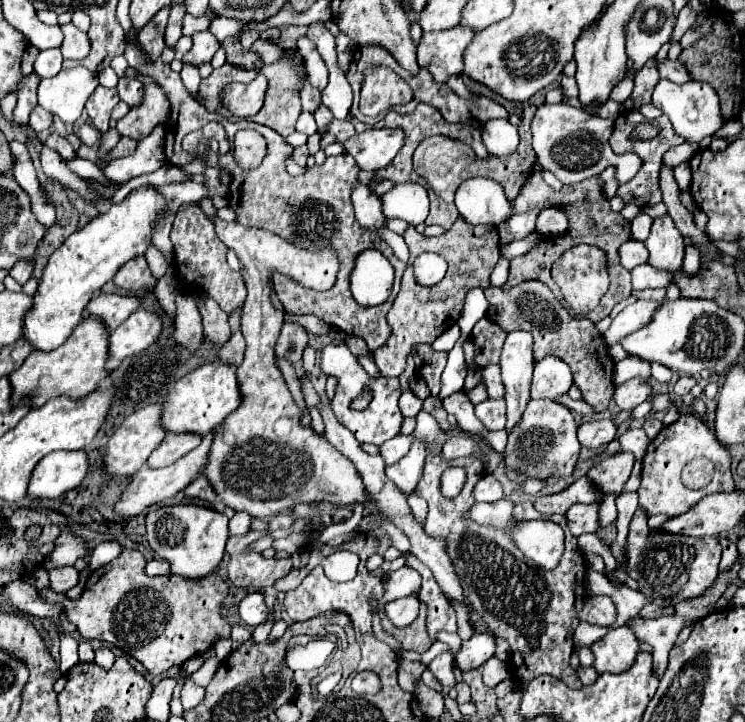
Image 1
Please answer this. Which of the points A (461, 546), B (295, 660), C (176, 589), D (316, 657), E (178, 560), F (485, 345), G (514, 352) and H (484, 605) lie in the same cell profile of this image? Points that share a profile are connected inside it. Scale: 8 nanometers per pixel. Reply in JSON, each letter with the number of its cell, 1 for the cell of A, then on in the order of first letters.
{"A":1,"B":2,"C":3,"D":2,"E":4,"F":5,"G":6,"H":1}

